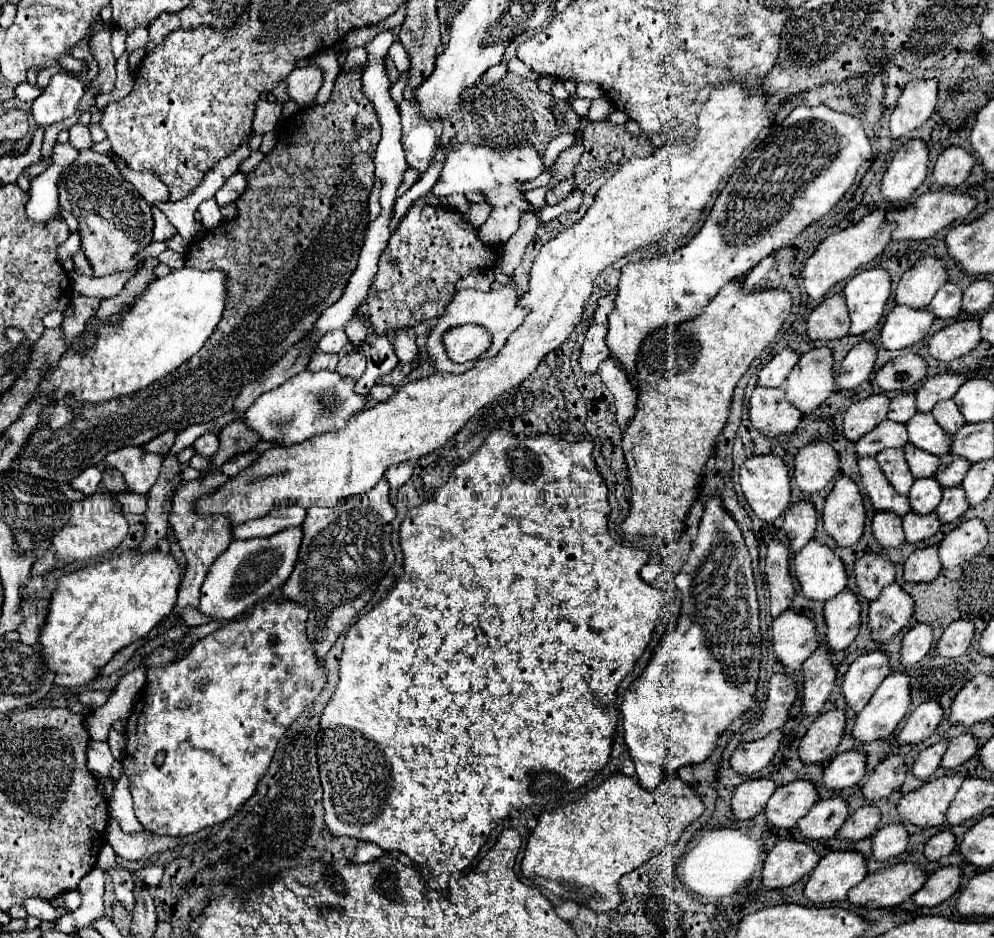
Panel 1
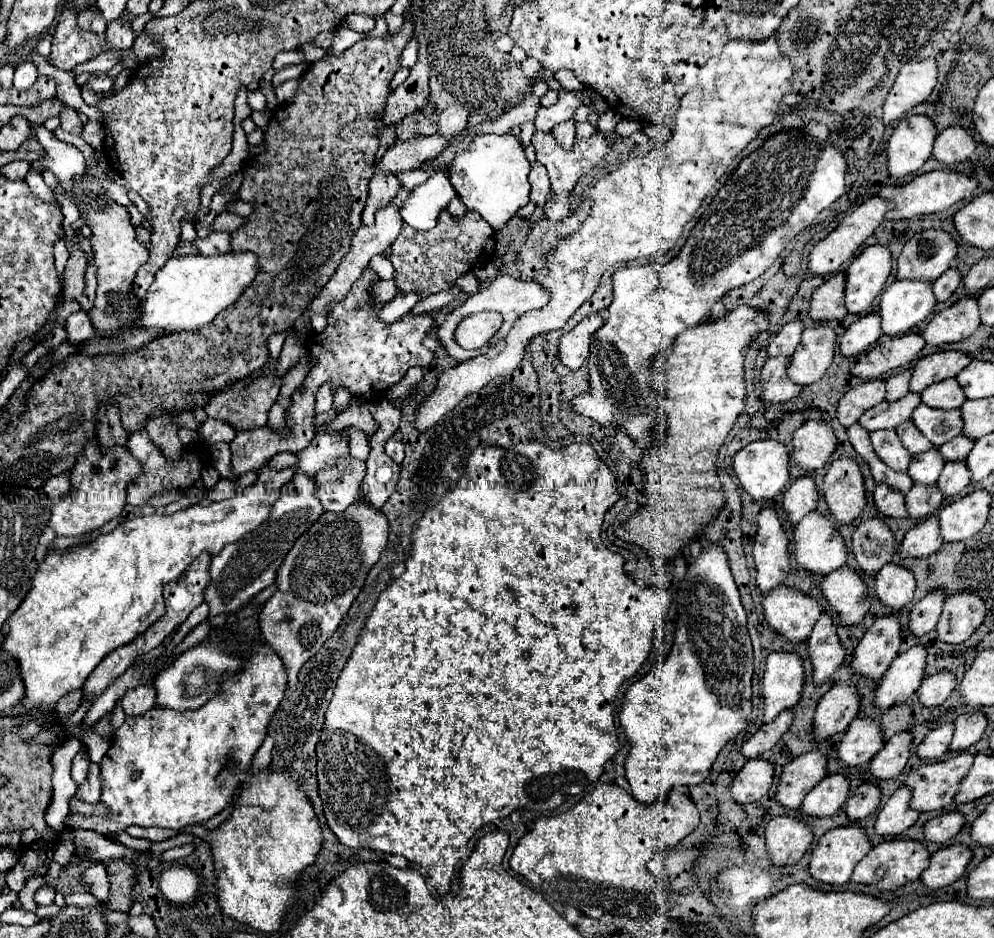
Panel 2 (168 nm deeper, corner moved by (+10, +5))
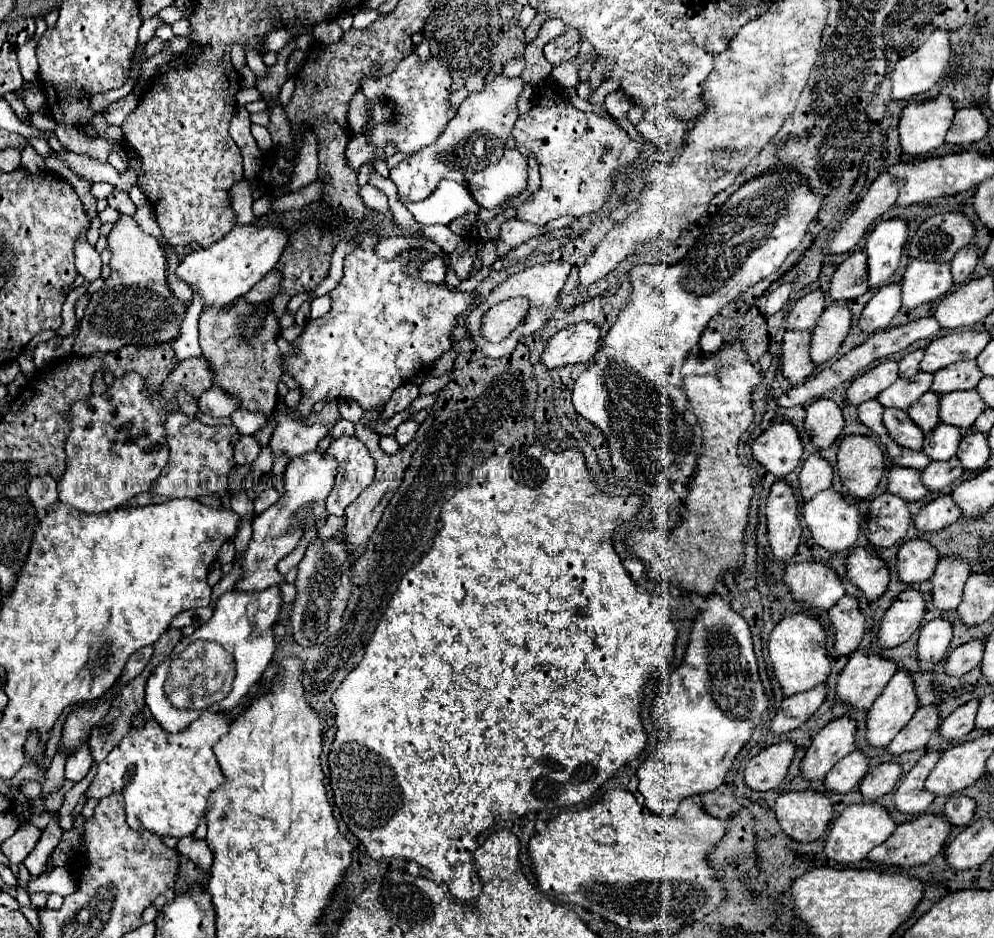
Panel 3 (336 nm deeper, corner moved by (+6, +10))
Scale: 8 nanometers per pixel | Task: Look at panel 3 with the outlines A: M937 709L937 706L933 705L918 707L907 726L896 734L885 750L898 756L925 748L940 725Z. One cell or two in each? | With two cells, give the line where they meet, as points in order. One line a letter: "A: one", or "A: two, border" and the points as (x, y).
A: one

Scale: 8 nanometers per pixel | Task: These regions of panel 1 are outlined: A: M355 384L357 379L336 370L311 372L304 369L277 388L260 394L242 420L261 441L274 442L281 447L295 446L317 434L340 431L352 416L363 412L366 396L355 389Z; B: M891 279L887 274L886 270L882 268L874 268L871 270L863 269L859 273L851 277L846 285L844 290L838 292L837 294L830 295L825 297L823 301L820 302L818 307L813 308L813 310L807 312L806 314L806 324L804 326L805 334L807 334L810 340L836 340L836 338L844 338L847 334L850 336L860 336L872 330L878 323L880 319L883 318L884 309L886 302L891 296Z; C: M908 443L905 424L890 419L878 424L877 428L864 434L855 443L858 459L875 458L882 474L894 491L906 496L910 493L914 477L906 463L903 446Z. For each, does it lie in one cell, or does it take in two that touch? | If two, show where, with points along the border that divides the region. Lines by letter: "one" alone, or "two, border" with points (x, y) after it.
A: one
B: two, border (843, 291), (850, 321), (849, 333)
C: two, border (902, 448), (890, 447), (882, 449), (875, 457)

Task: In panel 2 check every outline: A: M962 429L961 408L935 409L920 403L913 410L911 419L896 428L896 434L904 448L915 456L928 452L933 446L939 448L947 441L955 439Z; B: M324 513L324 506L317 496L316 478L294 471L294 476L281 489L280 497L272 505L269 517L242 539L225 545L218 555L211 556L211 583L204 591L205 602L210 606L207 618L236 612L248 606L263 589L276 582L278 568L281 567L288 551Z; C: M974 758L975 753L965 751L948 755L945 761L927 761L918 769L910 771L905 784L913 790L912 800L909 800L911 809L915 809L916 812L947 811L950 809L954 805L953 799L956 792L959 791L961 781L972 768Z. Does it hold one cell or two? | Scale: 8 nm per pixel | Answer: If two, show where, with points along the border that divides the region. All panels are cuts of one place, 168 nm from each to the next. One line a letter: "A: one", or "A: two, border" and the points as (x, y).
A: two, border (911, 419), (922, 433), (932, 446)
B: one
C: one

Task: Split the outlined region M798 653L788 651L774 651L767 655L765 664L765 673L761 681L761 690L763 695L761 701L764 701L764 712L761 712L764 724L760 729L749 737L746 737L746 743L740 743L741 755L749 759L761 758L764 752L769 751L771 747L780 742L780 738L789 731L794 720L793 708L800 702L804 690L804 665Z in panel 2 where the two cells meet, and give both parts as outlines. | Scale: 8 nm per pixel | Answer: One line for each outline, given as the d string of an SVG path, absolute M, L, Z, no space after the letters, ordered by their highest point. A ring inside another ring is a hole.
M774 651L767 655L765 673L761 681L764 701L764 722L774 721L786 709L800 702L804 690L804 665L798 653Z
M786 709L774 718L774 721L764 722L760 729L749 737L746 743L740 743L741 755L749 759L761 758L764 752L780 742L780 738L789 731L794 720L793 709Z

